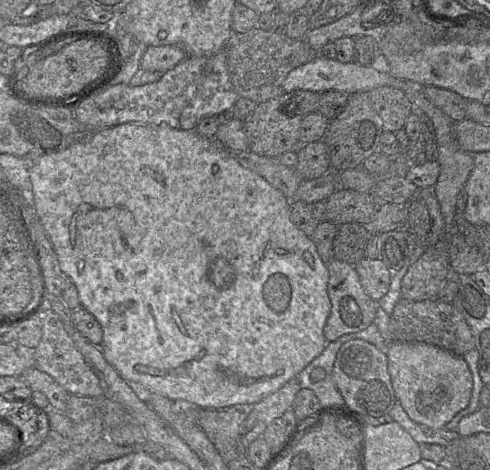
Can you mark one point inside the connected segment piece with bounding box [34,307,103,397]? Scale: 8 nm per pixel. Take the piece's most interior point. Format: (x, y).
(56, 354)

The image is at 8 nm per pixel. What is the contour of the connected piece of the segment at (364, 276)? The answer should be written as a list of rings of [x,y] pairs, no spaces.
[[[364,257],[355,269],[364,290],[374,301],[377,302],[388,292],[392,276],[381,259]]]

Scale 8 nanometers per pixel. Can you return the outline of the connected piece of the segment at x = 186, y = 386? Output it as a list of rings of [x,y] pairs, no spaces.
[[[131,122],[95,131],[89,138],[83,139],[63,151],[41,155],[32,165],[30,180],[33,190],[33,205],[36,213],[48,234],[57,255],[61,270],[75,284],[81,306],[89,311],[99,322],[103,330],[103,340],[100,346],[106,360],[116,369],[128,383],[137,383],[151,392],[165,396],[172,401],[187,401],[204,409],[222,409],[231,406],[253,406],[268,395],[276,392],[290,379],[297,375],[318,355],[325,346],[324,326],[331,311],[328,296],[329,271],[317,252],[315,243],[302,230],[297,228],[290,218],[290,201],[285,195],[270,185],[259,174],[244,168],[233,156],[233,153],[220,145],[215,139],[208,139],[195,130],[185,131],[173,128],[167,124],[150,124]]]

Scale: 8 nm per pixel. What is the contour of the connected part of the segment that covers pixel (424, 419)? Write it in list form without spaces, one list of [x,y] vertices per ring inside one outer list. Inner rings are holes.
[[[393,341],[387,348],[387,357],[396,399],[414,422],[438,430],[468,406],[473,378],[462,356],[425,342]]]

